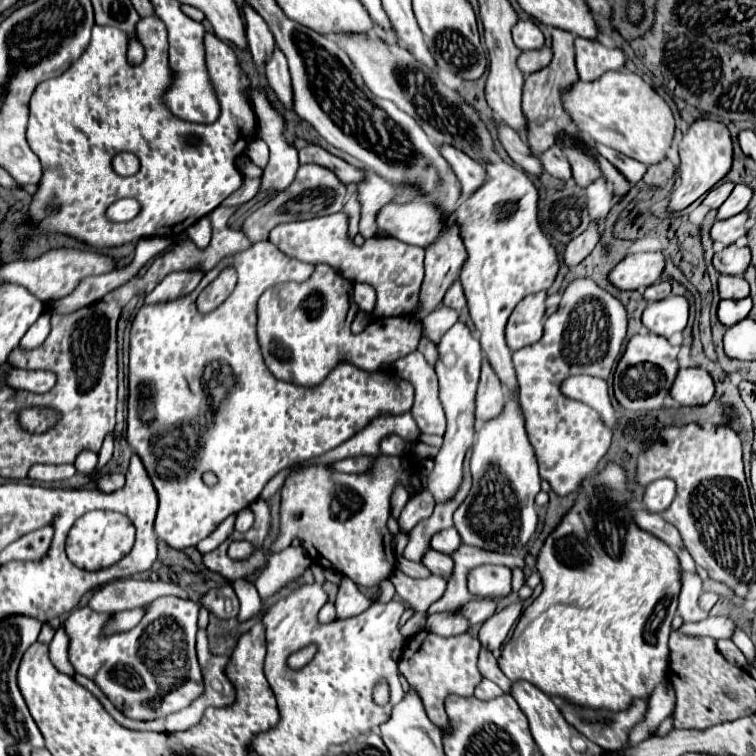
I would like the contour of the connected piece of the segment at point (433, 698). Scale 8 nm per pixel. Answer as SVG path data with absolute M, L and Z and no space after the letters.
M420 631L418 635L410 637L404 645L402 657L398 661L398 671L418 691L430 721L438 729L442 729L444 735L452 731L452 725L444 711L444 697L456 691L474 691L474 687L482 681L482 675L476 667L478 651L480 651L478 639L468 633L456 637L440 637L428 631Z

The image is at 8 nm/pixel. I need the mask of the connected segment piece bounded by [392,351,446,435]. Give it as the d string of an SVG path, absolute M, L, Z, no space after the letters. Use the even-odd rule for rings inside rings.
M414 351L402 359L398 359L392 369L394 373L406 381L410 381L416 389L412 417L418 423L422 433L444 435L446 431L446 415L442 403L438 399L438 379L434 369L426 363L422 353Z

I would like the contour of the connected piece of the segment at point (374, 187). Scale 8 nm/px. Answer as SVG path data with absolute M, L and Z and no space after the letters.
M368 173L368 181L358 185L358 199L362 203L362 217L360 217L360 235L374 237L378 227L376 227L376 215L378 211L392 203L396 197L396 189L384 181L382 177Z

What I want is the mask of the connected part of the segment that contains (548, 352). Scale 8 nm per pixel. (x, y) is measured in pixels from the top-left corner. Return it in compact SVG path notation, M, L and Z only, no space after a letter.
M580 277L568 283L568 287L564 289L562 301L556 313L552 313L544 325L544 337L534 345L518 349L512 357L518 385L520 385L520 405L526 419L526 433L538 457L540 477L546 479L552 491L560 497L578 491L578 485L582 485L582 481L596 471L598 463L608 453L610 441L612 441L612 433L602 425L598 413L588 405L584 405L582 401L574 401L566 397L560 391L560 387L570 375L594 375L594 377L608 379L614 363L620 357L620 349L626 339L626 329L628 329L628 319L626 319L624 305L606 289L598 287L592 279Z

